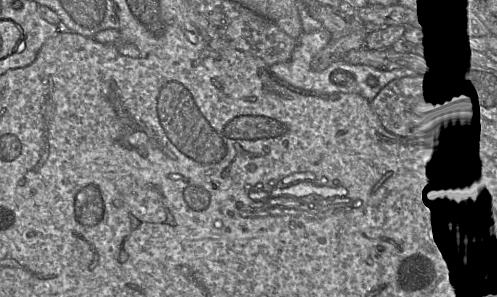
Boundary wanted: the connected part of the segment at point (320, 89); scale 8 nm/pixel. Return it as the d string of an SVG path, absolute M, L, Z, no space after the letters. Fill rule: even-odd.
M327 30L312 33L303 32L297 39L296 47L291 58L282 63L276 63L269 69L271 74L283 84L304 92L321 95L333 95L339 93L359 94L368 101L372 101L379 92L395 79L410 76L420 69L397 68L393 70L382 70L368 65L353 65L343 60L331 64L327 69L317 72L312 69L313 58L326 47L331 40L331 33ZM368 79L377 79L377 85L370 86Z

